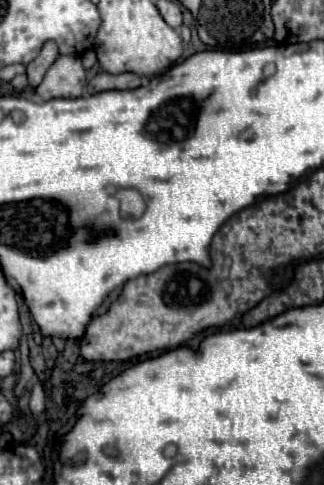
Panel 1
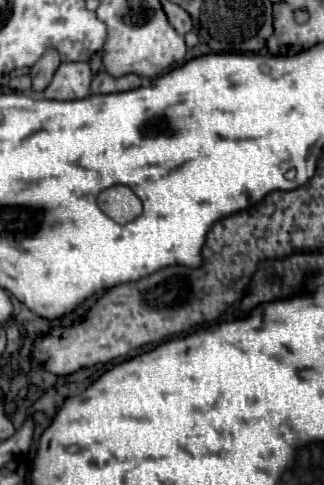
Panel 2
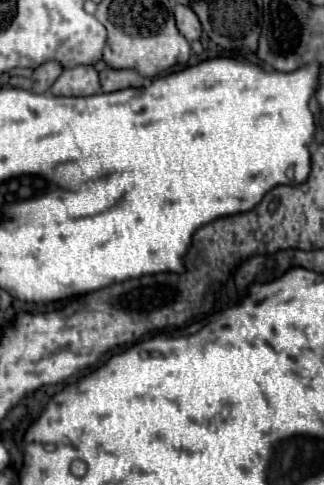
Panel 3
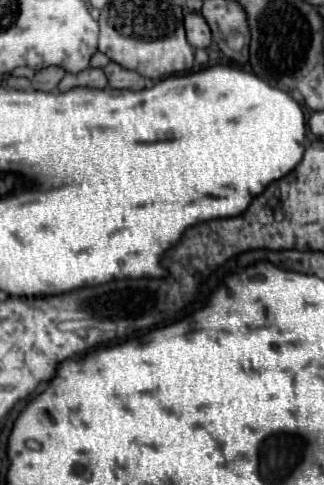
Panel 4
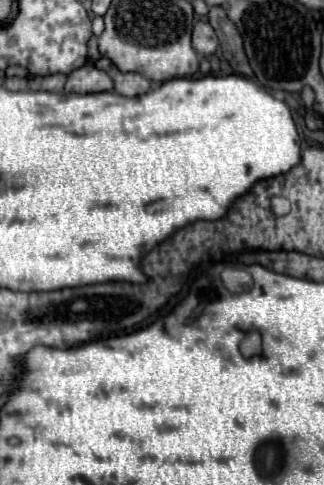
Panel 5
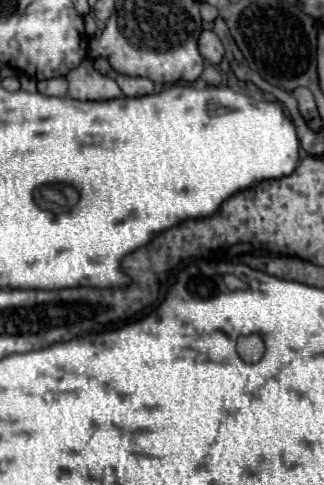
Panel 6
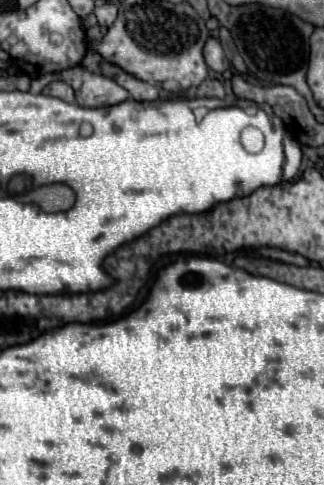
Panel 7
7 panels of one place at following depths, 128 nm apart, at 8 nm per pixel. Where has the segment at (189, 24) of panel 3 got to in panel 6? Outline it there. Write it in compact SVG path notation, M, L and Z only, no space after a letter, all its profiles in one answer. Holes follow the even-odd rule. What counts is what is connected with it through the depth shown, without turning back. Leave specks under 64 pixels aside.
M204 30L204 32L200 34L198 50L200 50L200 54L202 54L210 64L220 64L222 56L224 56L222 42L220 42L220 38L218 38L212 30Z

